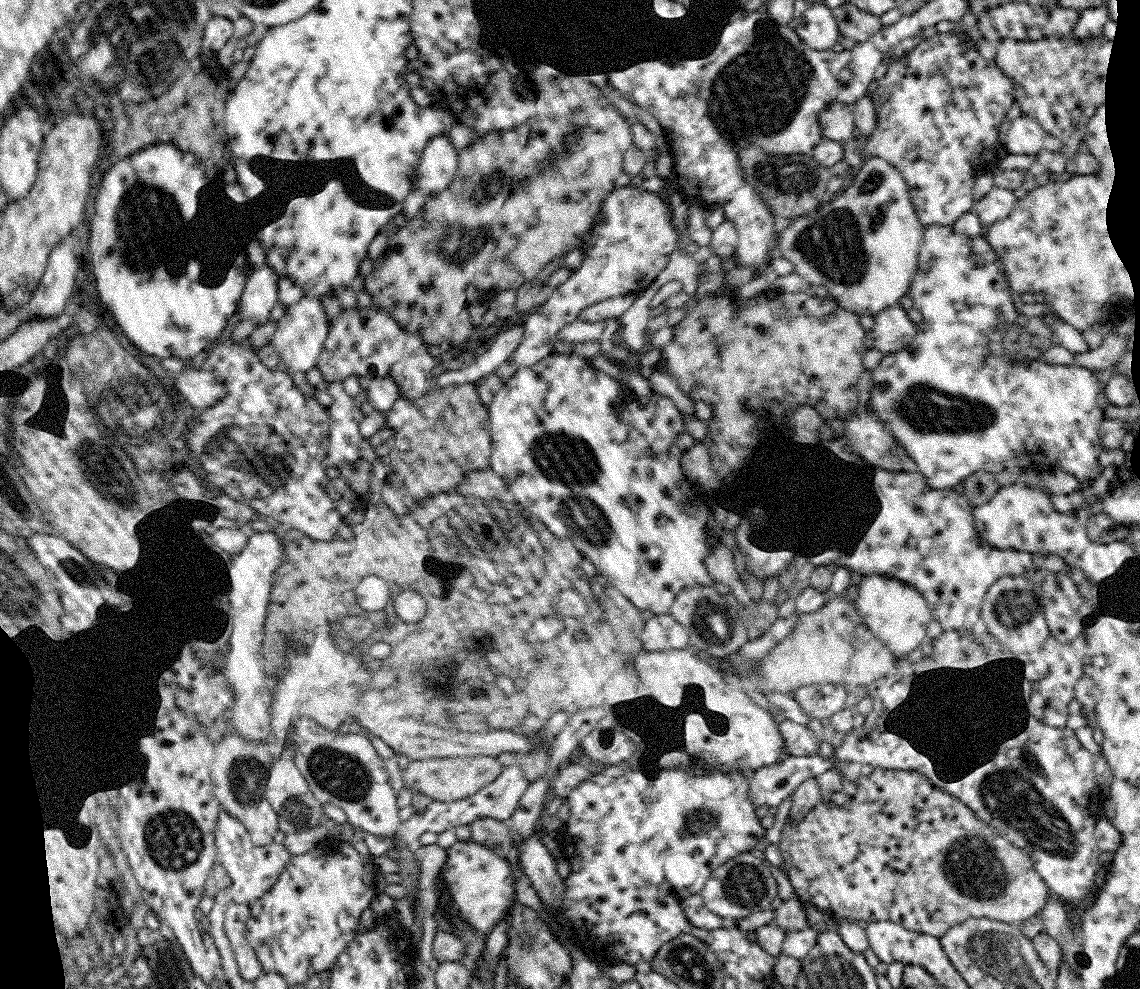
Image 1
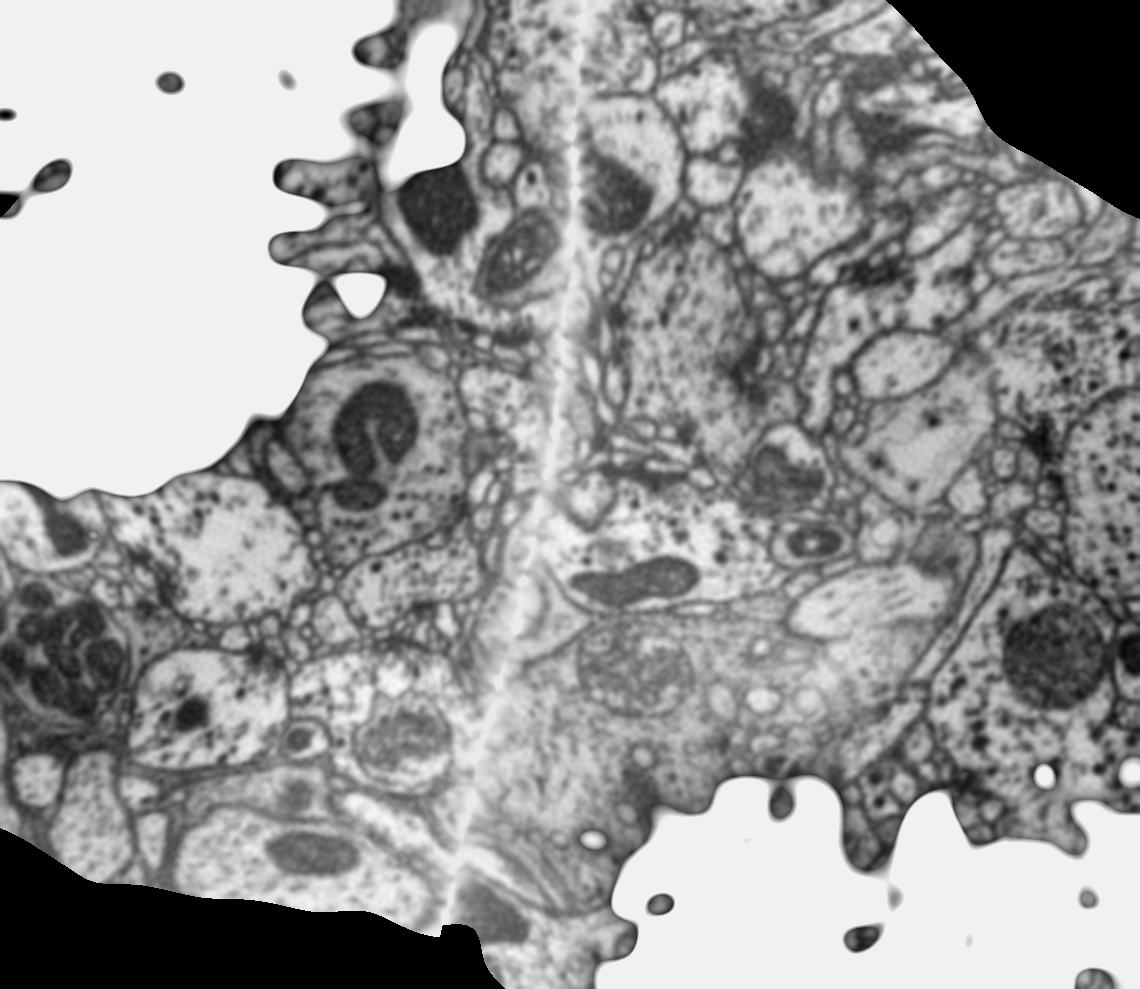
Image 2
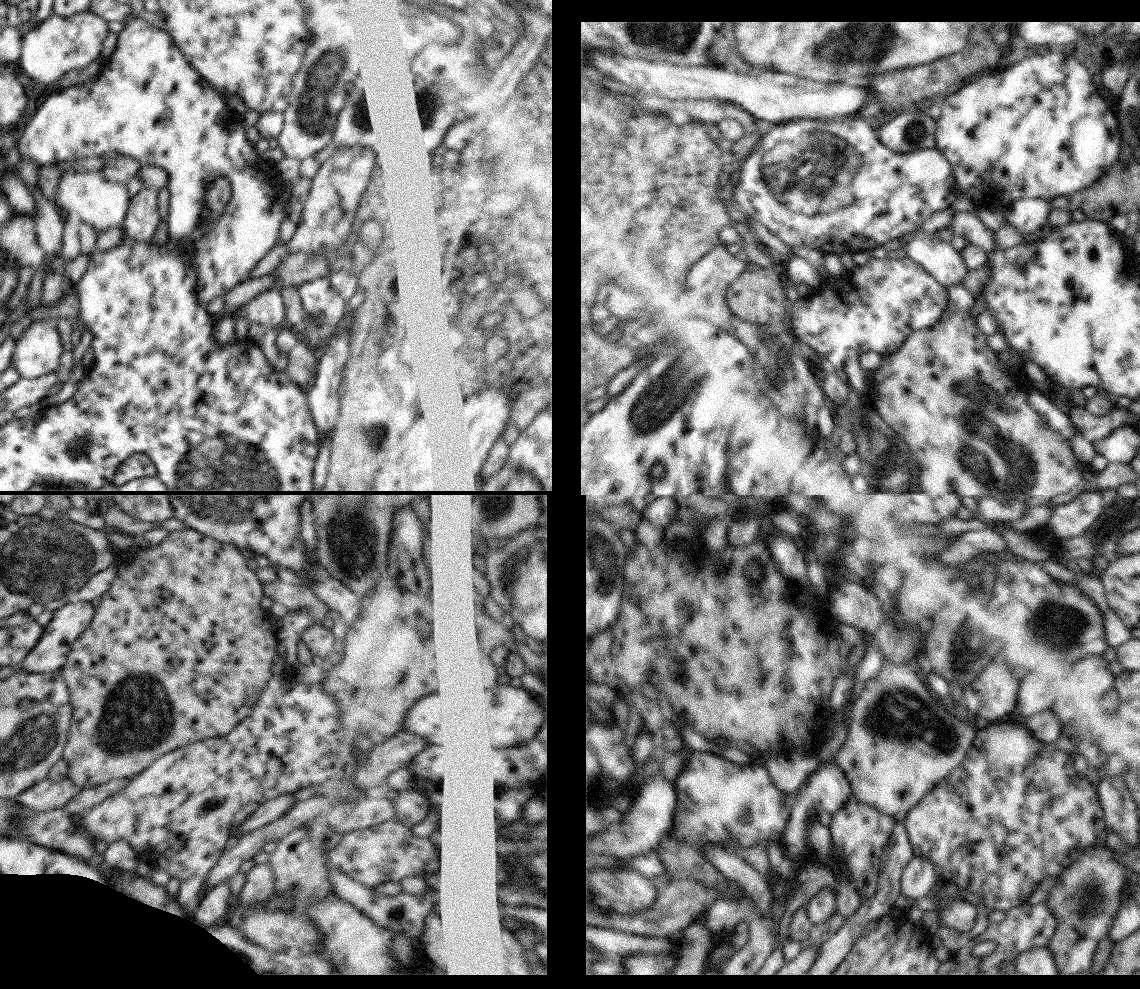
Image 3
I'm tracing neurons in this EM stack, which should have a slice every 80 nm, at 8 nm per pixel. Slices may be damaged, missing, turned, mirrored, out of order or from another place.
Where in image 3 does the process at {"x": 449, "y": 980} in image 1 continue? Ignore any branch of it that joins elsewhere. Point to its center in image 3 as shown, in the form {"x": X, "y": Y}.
{"x": 92, "y": 198}

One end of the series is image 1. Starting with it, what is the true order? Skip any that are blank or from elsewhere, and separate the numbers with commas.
1, 2, 3

